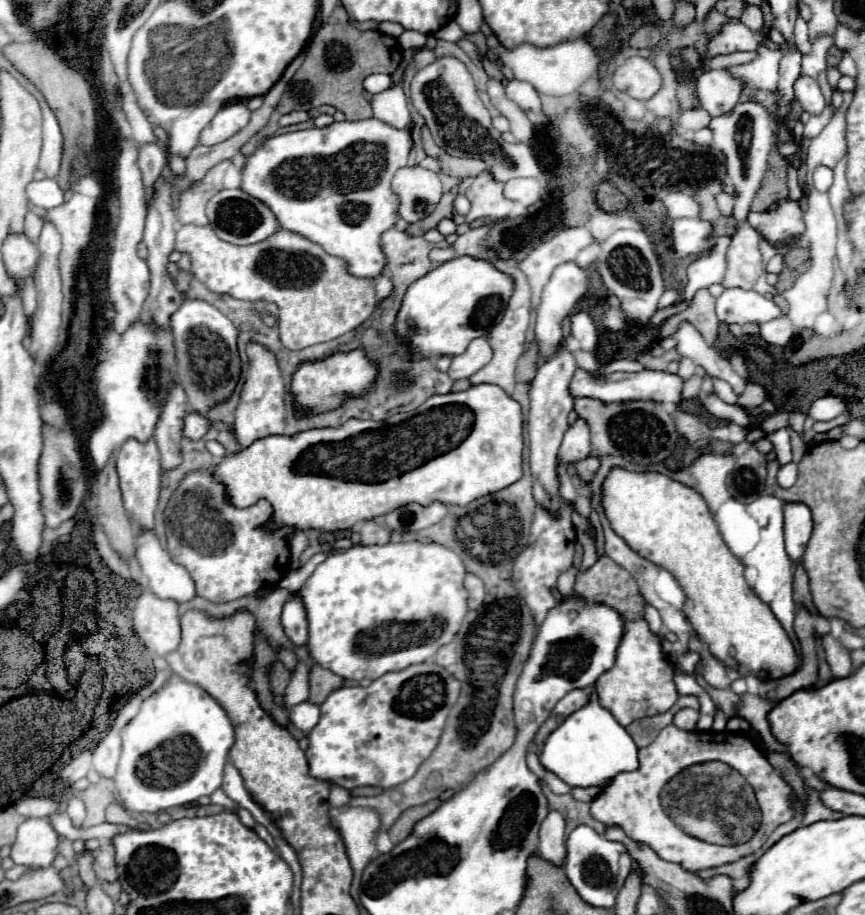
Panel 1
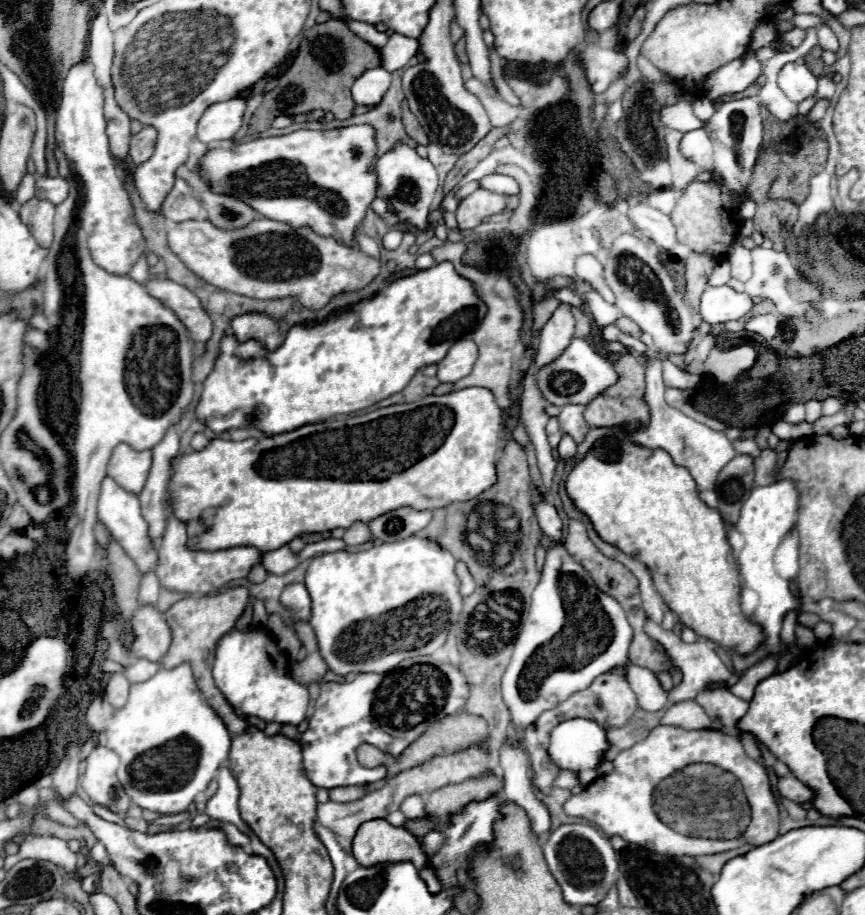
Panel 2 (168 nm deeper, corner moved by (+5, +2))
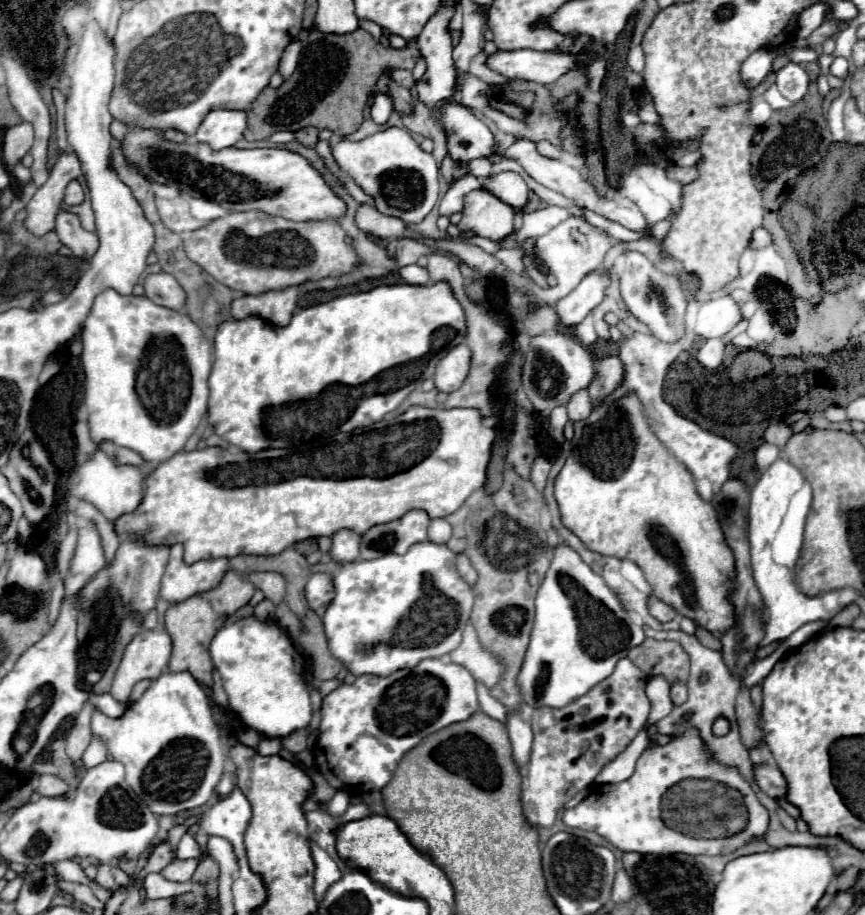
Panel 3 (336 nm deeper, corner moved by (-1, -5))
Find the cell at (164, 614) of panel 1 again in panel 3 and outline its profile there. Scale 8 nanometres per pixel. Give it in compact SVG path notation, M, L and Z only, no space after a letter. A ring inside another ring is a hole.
M142 629L124 649L110 695L120 703L128 703L136 681L156 679L166 669L170 651L172 639L164 629Z

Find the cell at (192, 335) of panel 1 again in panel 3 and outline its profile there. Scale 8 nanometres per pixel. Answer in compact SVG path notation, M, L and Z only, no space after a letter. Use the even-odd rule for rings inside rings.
M156 273L148 275L144 281L144 295L162 307L170 307L174 311L180 311L186 305L186 293L178 285L178 281L168 273Z

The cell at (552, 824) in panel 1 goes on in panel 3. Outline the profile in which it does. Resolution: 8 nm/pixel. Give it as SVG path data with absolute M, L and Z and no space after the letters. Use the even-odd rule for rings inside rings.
M512 713L508 719L508 735L512 741L512 759L516 767L526 767L530 761L530 751L532 751L532 729L528 723L520 719L518 713Z

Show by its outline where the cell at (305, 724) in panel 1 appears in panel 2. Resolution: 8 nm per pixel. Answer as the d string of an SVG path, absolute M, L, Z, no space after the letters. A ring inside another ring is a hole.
M230 630L226 632L218 644L216 644L216 660L214 660L214 682L220 688L220 692L226 696L226 700L240 708L246 716L258 716L260 720L268 722L278 722L278 724L300 724L306 718L308 712L308 690L304 684L292 680L290 670L288 670L288 658L286 654L276 646L276 642L270 638L266 630Z

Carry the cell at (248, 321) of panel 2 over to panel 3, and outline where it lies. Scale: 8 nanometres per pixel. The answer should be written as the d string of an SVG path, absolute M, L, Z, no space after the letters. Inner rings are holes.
M298 287L286 291L270 291L266 295L246 295L232 303L232 317L260 317L276 327L286 327L294 315L298 301Z

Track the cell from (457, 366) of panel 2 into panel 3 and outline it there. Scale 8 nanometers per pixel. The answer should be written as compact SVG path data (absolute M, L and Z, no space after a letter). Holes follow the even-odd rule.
M468 345L454 347L454 351L450 351L450 355L442 359L442 363L438 363L438 369L434 373L436 389L444 393L456 391L468 377L470 361L472 361L472 351L468 349Z

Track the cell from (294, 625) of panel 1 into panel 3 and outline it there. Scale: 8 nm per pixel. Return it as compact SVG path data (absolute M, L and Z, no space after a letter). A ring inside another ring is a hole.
M314 573L306 583L306 601L316 615L324 615L330 603L330 575Z

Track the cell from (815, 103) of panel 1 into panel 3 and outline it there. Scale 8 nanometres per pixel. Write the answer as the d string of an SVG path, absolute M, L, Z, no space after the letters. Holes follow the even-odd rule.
M788 63L776 73L776 87L788 101L798 103L808 91L808 73L804 67Z

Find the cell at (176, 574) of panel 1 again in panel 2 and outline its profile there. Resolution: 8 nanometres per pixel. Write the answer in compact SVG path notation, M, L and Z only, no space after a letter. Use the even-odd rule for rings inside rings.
M110 476L102 480L102 490L100 490L100 500L98 500L98 520L108 528L112 538L128 552L128 556L136 562L142 574L150 572L152 566L156 566L158 556L154 542L148 538L148 524L140 514L140 502L138 496L120 488Z

